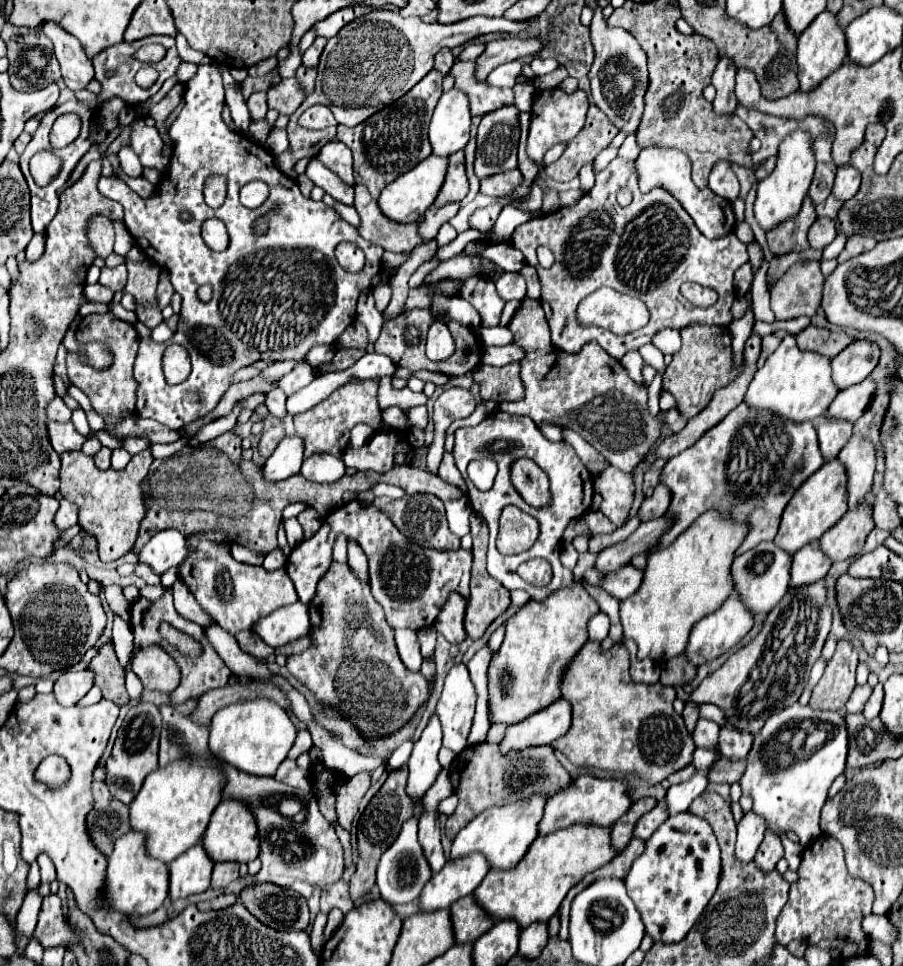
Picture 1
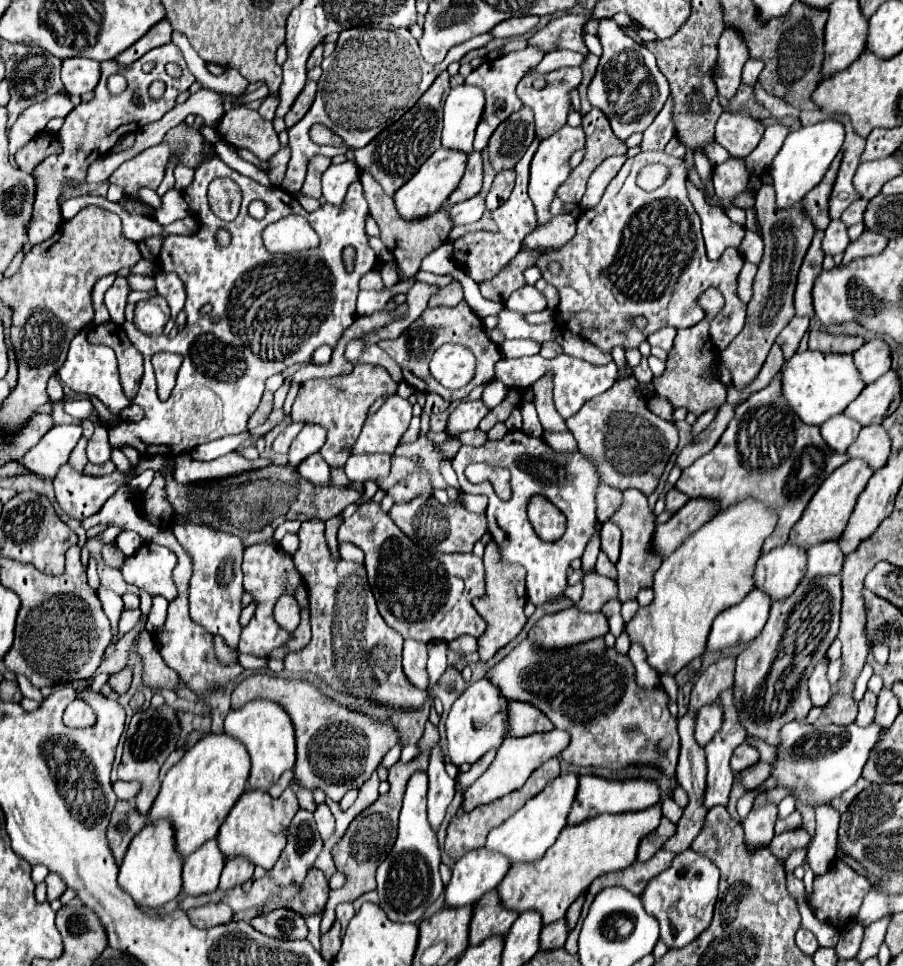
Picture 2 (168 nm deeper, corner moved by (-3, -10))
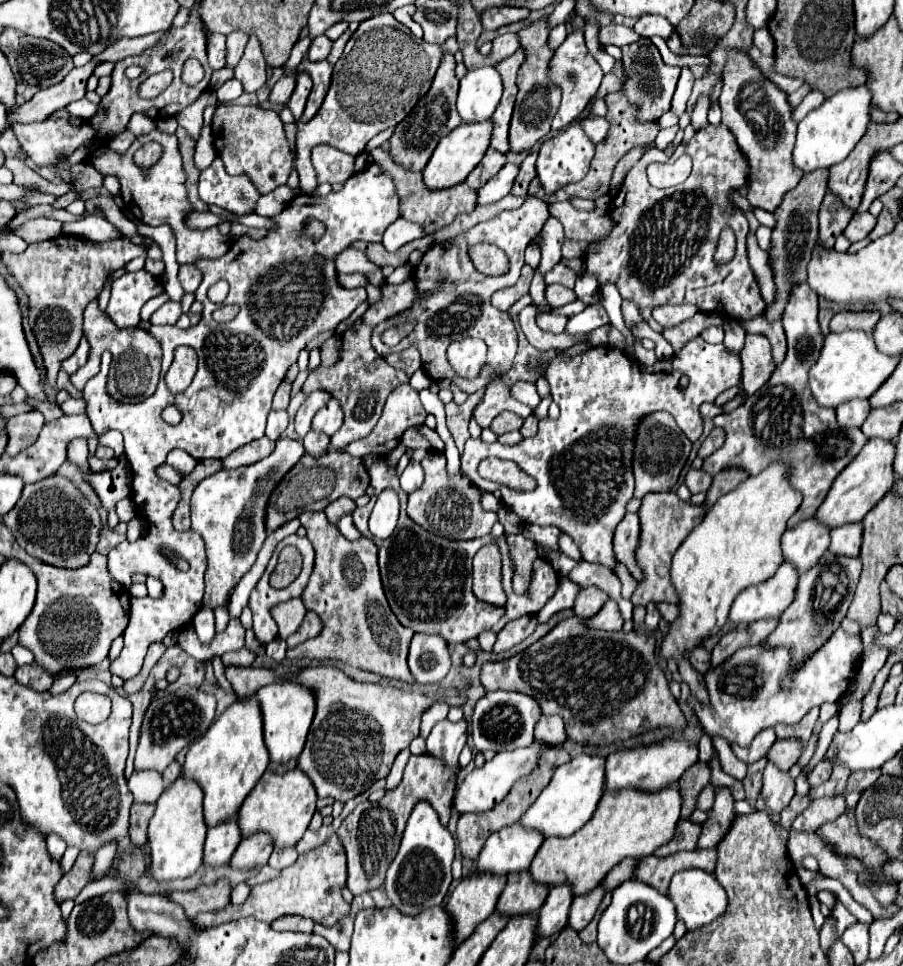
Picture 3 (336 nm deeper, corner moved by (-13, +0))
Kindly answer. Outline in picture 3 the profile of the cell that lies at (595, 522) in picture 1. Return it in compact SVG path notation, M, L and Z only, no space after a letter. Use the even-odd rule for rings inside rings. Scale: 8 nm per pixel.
M628 512L616 528L614 554L616 554L616 560L628 568L628 572L634 576L634 580L642 582L644 572L640 572L638 562L636 562L636 546L638 544L640 544L640 520L638 520L638 514Z

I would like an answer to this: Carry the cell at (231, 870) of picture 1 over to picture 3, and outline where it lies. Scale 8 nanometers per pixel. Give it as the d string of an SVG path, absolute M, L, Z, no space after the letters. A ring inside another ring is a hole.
M256 832L248 838L242 838L238 844L230 864L236 866L238 870L250 870L250 868L260 868L268 864L268 858L274 850L274 840L266 832Z

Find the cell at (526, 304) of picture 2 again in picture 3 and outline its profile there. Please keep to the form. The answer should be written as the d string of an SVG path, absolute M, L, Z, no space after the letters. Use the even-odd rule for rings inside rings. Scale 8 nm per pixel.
M552 284L546 288L546 298L548 298L548 304L554 306L554 308L560 308L560 306L566 306L570 302L576 300L576 294L574 290L562 286L562 284Z

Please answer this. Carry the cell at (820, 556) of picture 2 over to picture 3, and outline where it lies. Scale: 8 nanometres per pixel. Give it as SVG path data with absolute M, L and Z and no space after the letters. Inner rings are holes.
M862 522L860 524L844 524L840 528L832 528L830 532L830 552L842 556L858 556L862 546Z

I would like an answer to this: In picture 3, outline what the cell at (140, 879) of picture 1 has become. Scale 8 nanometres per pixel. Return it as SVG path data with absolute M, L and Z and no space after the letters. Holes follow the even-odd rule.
M178 778L170 784L160 800L156 802L156 814L150 820L148 828L148 846L152 850L152 876L156 880L176 880L194 874L204 856L204 838L206 838L206 822L202 814L202 790L198 784L186 778Z

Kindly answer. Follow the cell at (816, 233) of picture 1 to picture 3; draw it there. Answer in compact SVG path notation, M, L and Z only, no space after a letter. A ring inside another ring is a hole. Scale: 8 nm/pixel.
M864 212L864 214L854 214L854 218L850 220L850 224L846 226L844 230L844 236L850 240L850 242L858 242L858 240L864 240L876 226L876 216L872 216L870 212Z

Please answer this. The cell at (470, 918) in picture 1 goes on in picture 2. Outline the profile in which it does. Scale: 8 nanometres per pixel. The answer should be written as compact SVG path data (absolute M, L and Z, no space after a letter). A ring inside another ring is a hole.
M494 890L488 892L476 904L472 904L470 946L476 946L490 936L504 936L516 918L518 914L512 910L506 910L500 904L498 894Z

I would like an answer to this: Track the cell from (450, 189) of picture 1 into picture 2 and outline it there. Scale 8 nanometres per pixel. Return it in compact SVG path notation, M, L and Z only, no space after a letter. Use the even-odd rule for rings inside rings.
M472 152L466 162L466 172L464 172L458 188L446 200L446 204L454 206L458 202L464 202L464 200L476 196L480 192L480 188L482 188L482 158L480 158L480 152Z

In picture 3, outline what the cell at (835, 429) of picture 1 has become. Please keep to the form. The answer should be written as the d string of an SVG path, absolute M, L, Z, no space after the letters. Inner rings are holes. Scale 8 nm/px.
M856 400L856 402L844 402L844 406L838 406L836 408L836 414L838 414L838 424L840 426L854 426L854 428L858 428L858 426L862 426L862 422L864 422L864 418L870 414L870 404L868 402L860 402L860 400Z

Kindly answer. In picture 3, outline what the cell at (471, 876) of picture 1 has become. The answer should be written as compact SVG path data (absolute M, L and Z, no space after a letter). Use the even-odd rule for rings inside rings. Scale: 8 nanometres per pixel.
M520 822L504 826L500 832L494 832L486 840L476 860L478 864L476 870L492 874L510 874L528 870L542 842L544 838L540 838L536 830L524 830Z

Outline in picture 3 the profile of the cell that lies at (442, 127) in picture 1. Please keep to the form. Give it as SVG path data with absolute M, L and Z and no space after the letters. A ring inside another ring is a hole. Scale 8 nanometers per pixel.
M496 68L468 70L460 80L458 112L464 122L482 122L490 118L502 96L502 80Z

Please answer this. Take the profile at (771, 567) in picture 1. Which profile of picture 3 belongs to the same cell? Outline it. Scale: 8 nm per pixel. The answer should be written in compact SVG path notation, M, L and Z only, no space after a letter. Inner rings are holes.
M808 518L782 536L782 552L800 574L810 570L830 546L830 528L816 518Z

